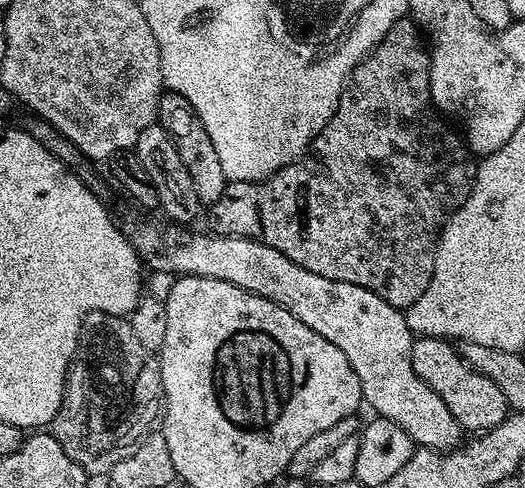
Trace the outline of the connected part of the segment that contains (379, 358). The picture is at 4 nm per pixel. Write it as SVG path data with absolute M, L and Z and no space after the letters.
M167 226L156 232L143 232L137 239L137 248L141 260L148 269L156 268L159 272L175 272L181 276L208 276L229 282L233 286L241 286L245 291L257 294L261 298L269 298L277 306L289 310L293 318L301 318L309 330L317 330L321 338L329 338L345 358L349 358L349 366L353 366L353 374L361 382L363 399L366 407L371 407L376 417L393 422L409 434L420 448L450 450L458 448L464 439L464 429L449 414L445 402L413 370L411 346L413 333L407 325L407 317L400 309L393 307L385 298L373 294L373 290L365 290L365 286L353 286L353 282L337 282L333 278L321 278L321 274L313 274L313 270L305 270L297 266L281 250L273 250L273 246L265 246L259 240L247 240L243 236L217 236L203 232L191 232L187 226Z

